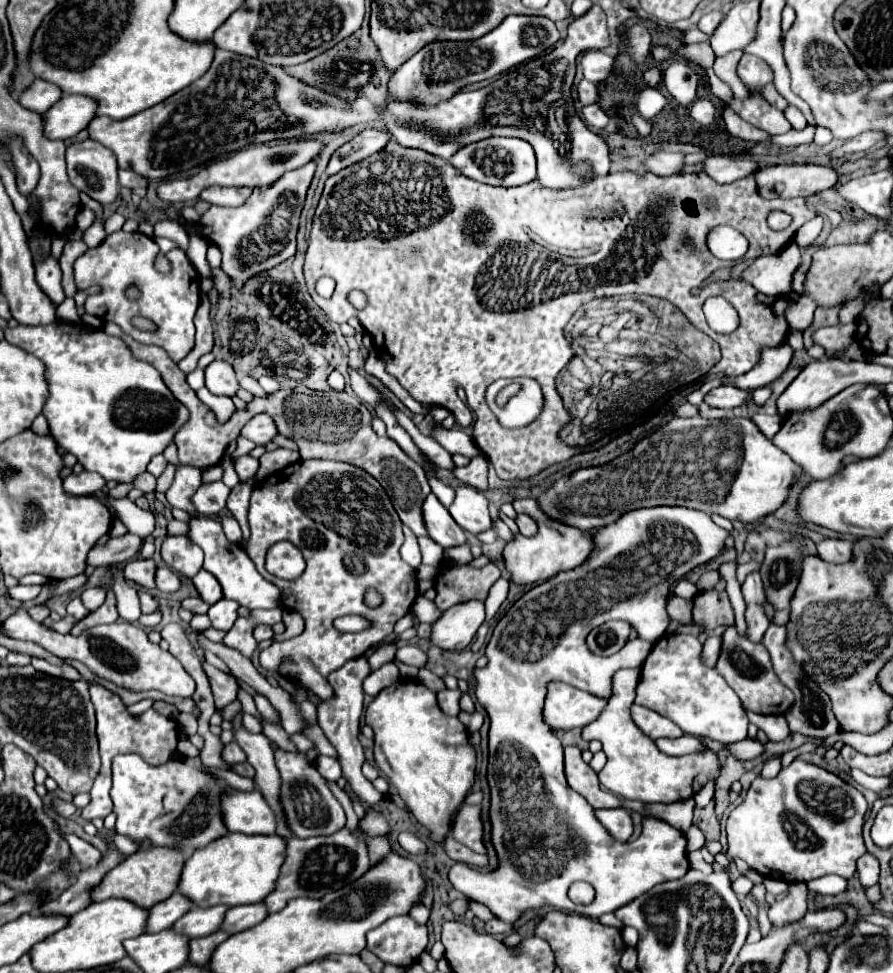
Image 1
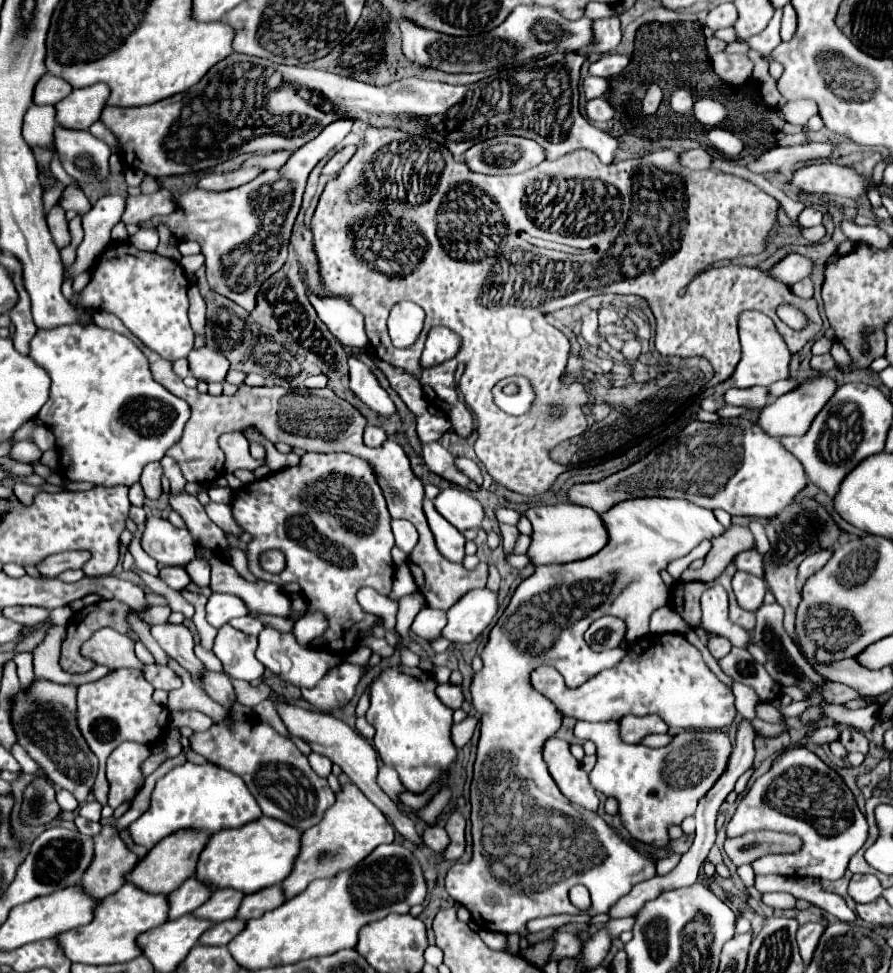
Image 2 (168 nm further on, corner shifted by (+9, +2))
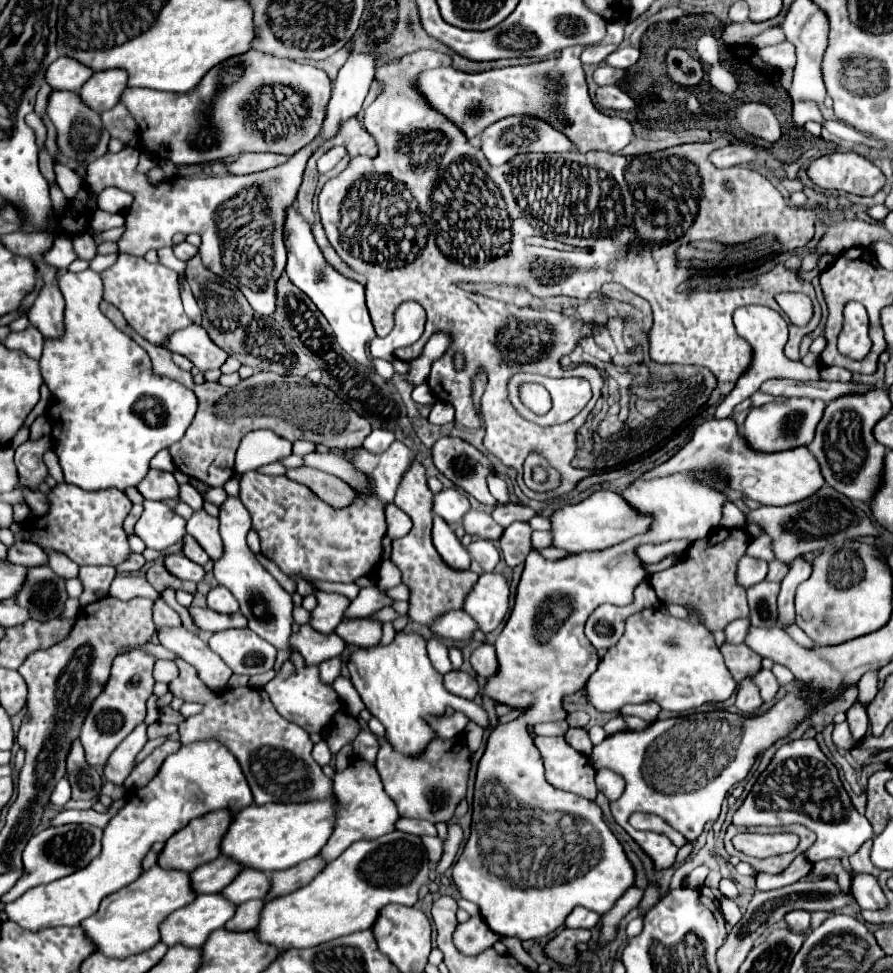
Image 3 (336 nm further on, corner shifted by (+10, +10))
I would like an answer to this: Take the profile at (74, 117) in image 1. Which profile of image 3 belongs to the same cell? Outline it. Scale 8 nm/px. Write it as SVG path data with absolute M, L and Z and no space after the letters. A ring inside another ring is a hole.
M122 68L116 70L102 70L96 72L80 90L80 98L96 112L104 112L114 108L120 102L122 92L126 90L126 72Z

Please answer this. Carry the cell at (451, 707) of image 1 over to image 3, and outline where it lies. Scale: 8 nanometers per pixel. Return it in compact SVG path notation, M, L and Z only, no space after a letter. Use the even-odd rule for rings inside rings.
M462 670L448 672L444 676L444 686L446 686L448 692L452 692L456 696L462 696L462 698L470 698L470 700L474 700L476 694L480 692L478 680L474 676L470 676L468 672L462 672Z

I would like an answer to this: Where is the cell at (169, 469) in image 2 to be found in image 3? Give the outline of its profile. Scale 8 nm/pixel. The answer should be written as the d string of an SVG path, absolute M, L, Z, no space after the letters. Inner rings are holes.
M184 484L182 490L180 490L180 498L182 498L182 502L186 502L194 512L196 512L196 510L202 510L202 496L198 494L198 490L196 490L194 486Z

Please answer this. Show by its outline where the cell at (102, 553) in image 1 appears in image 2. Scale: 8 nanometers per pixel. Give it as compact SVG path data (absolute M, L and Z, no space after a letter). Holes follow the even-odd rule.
M75 550L75 552L59 552L49 556L47 560L43 560L37 570L47 576L47 578L55 578L57 574L71 570L71 568L83 568L83 564L91 560L91 552L87 550Z

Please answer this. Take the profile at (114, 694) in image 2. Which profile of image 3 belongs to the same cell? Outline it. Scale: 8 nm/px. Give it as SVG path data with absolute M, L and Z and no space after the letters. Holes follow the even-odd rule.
M132 650L128 654L116 656L112 664L112 674L110 680L104 688L104 692L94 700L84 726L80 734L80 742L86 752L86 760L92 766L104 766L108 756L114 752L114 748L146 718L146 700L152 696L154 688L154 678L152 678L152 668L154 668L156 658L150 652L144 650Z

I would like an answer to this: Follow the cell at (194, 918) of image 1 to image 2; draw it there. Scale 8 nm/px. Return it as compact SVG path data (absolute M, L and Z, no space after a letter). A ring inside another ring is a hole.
M219 888L211 894L211 898L205 904L199 906L199 910L193 912L193 916L199 920L209 920L211 924L223 922L227 918L235 918L241 898L243 898L241 892L235 892L231 888Z

